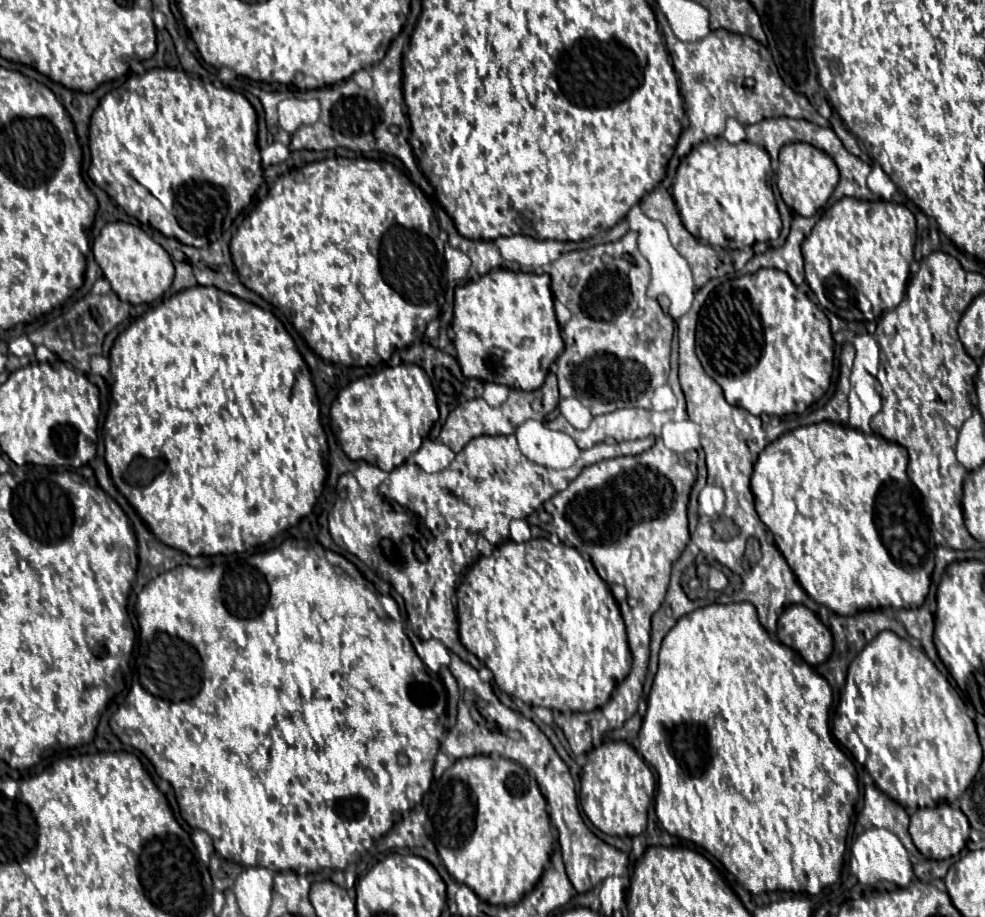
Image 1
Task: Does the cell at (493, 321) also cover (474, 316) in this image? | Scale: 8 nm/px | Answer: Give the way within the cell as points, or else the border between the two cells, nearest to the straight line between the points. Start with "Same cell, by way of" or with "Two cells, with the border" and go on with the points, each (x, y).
Same cell, by way of (480, 326)

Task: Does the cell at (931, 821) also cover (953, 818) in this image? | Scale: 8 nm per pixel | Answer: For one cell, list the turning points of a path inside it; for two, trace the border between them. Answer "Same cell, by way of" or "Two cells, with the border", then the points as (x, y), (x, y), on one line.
Same cell, by way of (935, 812)

